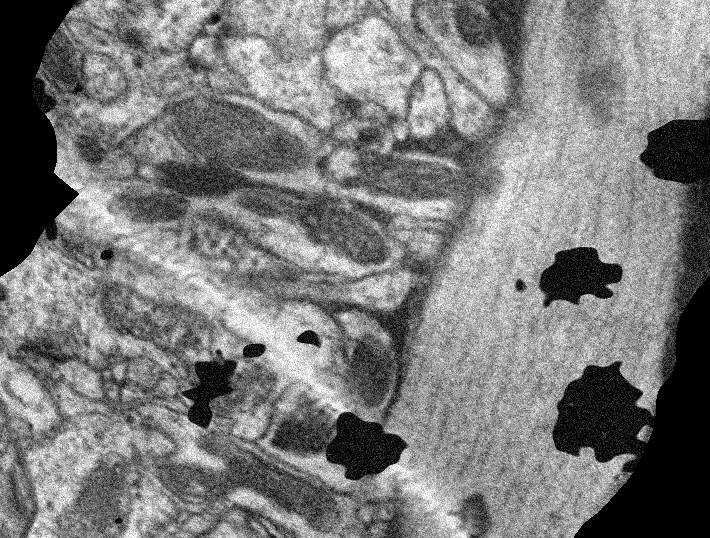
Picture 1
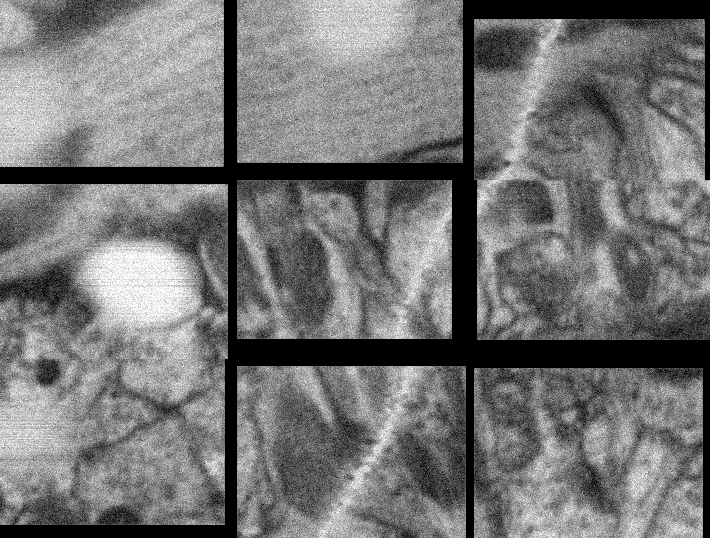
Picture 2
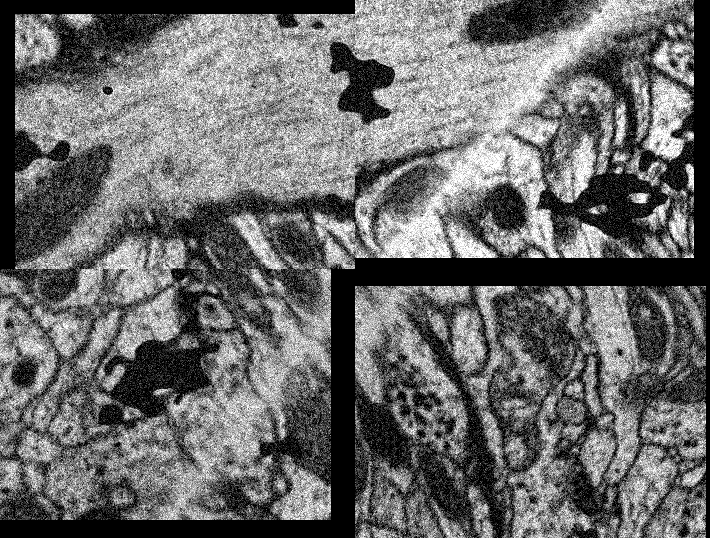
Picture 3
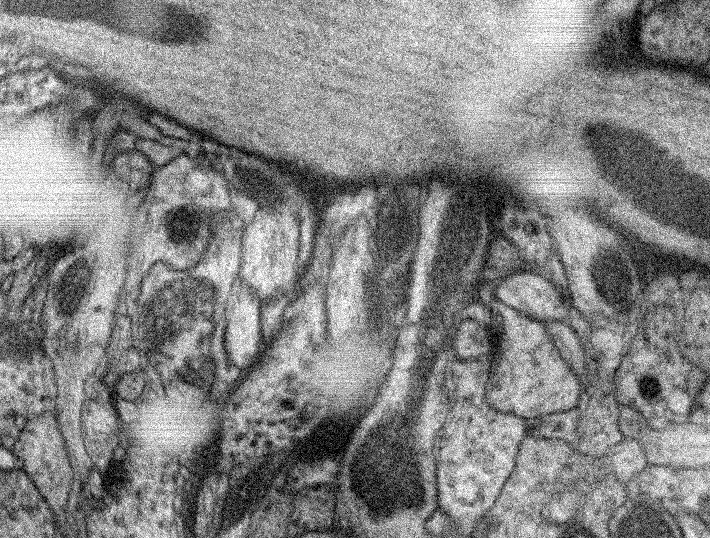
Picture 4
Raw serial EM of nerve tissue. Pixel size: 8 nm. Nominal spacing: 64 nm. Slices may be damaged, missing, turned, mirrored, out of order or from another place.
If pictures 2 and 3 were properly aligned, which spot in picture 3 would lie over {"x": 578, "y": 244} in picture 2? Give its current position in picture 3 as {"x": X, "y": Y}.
{"x": 579, "y": 293}

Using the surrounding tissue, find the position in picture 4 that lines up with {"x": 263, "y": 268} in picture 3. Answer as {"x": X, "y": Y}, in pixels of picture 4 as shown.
{"x": 437, "y": 257}

